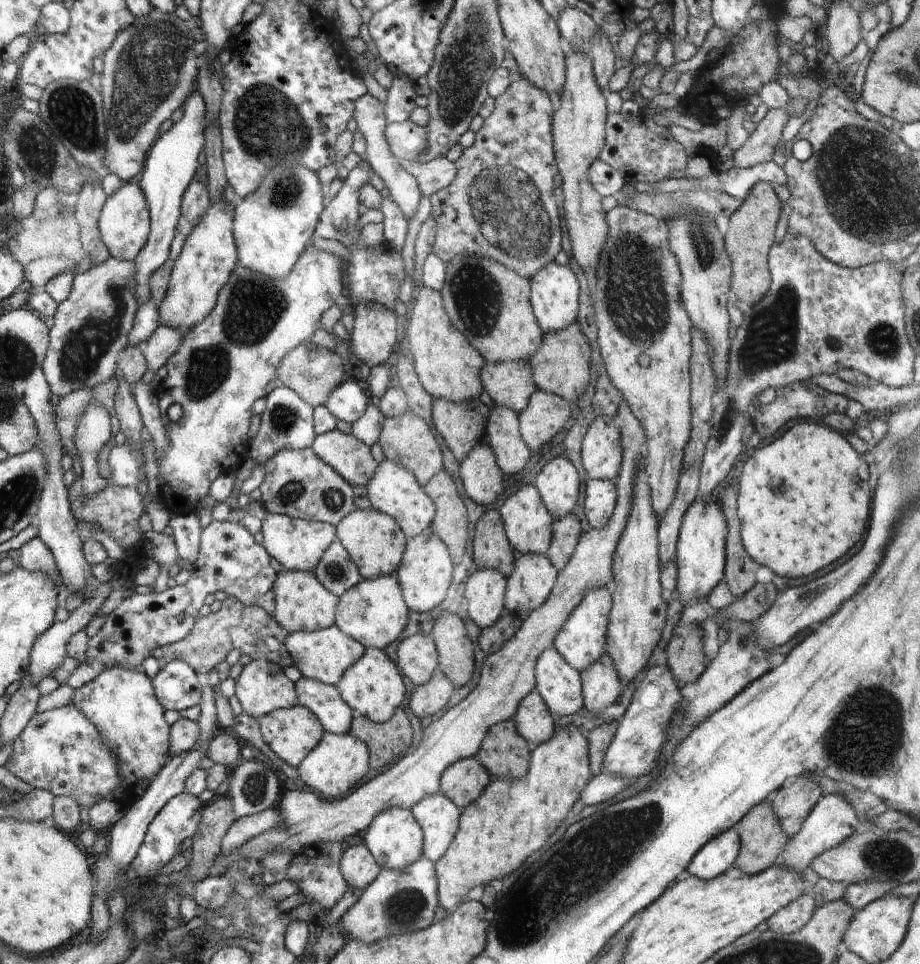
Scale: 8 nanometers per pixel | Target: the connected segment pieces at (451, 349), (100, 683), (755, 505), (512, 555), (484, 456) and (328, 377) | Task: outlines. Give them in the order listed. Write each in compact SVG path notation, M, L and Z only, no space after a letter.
M421 284L416 288L410 309L405 351L414 364L422 388L432 398L455 403L478 399L484 391L480 371L486 360L452 325L441 291Z
M114 666L104 670L84 686L74 689L74 696L72 702L92 724L99 728L103 735L104 744L111 748L112 754L116 757L119 765L120 776L123 777L123 782L112 796L108 796L106 800L113 800L119 802L126 796L133 797L133 789L143 780L154 780L158 773L172 757L170 753L170 727L164 719L165 708L160 704L153 688L153 682L150 682L148 676L142 674L142 670L132 670L131 668L124 668L124 666Z
M805 420L800 422L795 426L792 426L783 436L780 436L774 442L770 442L767 446L763 448L756 449L754 454L746 460L744 467L742 468L742 474L738 479L738 499L737 508L738 518L741 520L740 525L740 538L742 544L744 545L744 550L746 554L750 556L754 562L759 565L768 566L774 574L778 576L786 576L787 578L802 578L802 576L810 576L814 572L822 568L826 568L828 564L836 562L840 559L840 556L844 556L862 536L864 528L866 528L866 520L870 516L870 496L872 496L873 489L869 485L869 466L866 464L863 455L858 453L846 437L840 435L838 432L834 431L825 422L813 424Z
M499 510L486 511L474 530L472 548L477 568L497 570L505 577L510 576L514 572L517 555L506 536Z
M482 441L459 462L466 496L476 504L492 504L504 492L503 472L497 466L491 446Z
M301 342L282 358L277 368L279 385L291 388L306 404L312 408L325 405L330 394L344 382L344 363L333 349Z

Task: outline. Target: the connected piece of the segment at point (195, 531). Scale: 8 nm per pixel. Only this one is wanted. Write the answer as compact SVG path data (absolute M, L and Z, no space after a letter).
M194 513L184 516L175 514L170 518L169 525L172 527L173 540L180 558L194 565L199 553L202 530L198 516Z

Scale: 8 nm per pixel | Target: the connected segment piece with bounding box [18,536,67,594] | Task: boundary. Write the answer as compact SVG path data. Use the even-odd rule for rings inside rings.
M34 537L25 542L19 549L19 566L26 568L28 572L44 572L46 576L52 576L56 584L60 584L62 594L67 593L60 578L60 572L56 568L56 561L50 549L42 542L42 539Z

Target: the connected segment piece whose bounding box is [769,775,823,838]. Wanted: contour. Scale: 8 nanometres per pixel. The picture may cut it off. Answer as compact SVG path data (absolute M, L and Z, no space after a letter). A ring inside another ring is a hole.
M812 776L798 779L790 788L780 788L769 802L788 838L798 832L816 803L822 798L822 788Z

